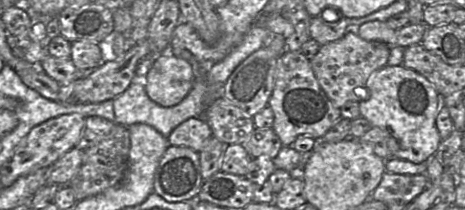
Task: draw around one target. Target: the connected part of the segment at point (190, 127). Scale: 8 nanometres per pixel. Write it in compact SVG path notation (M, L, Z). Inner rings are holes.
M189 118L172 131L167 140L172 146L188 147L200 152L212 136L204 118Z

